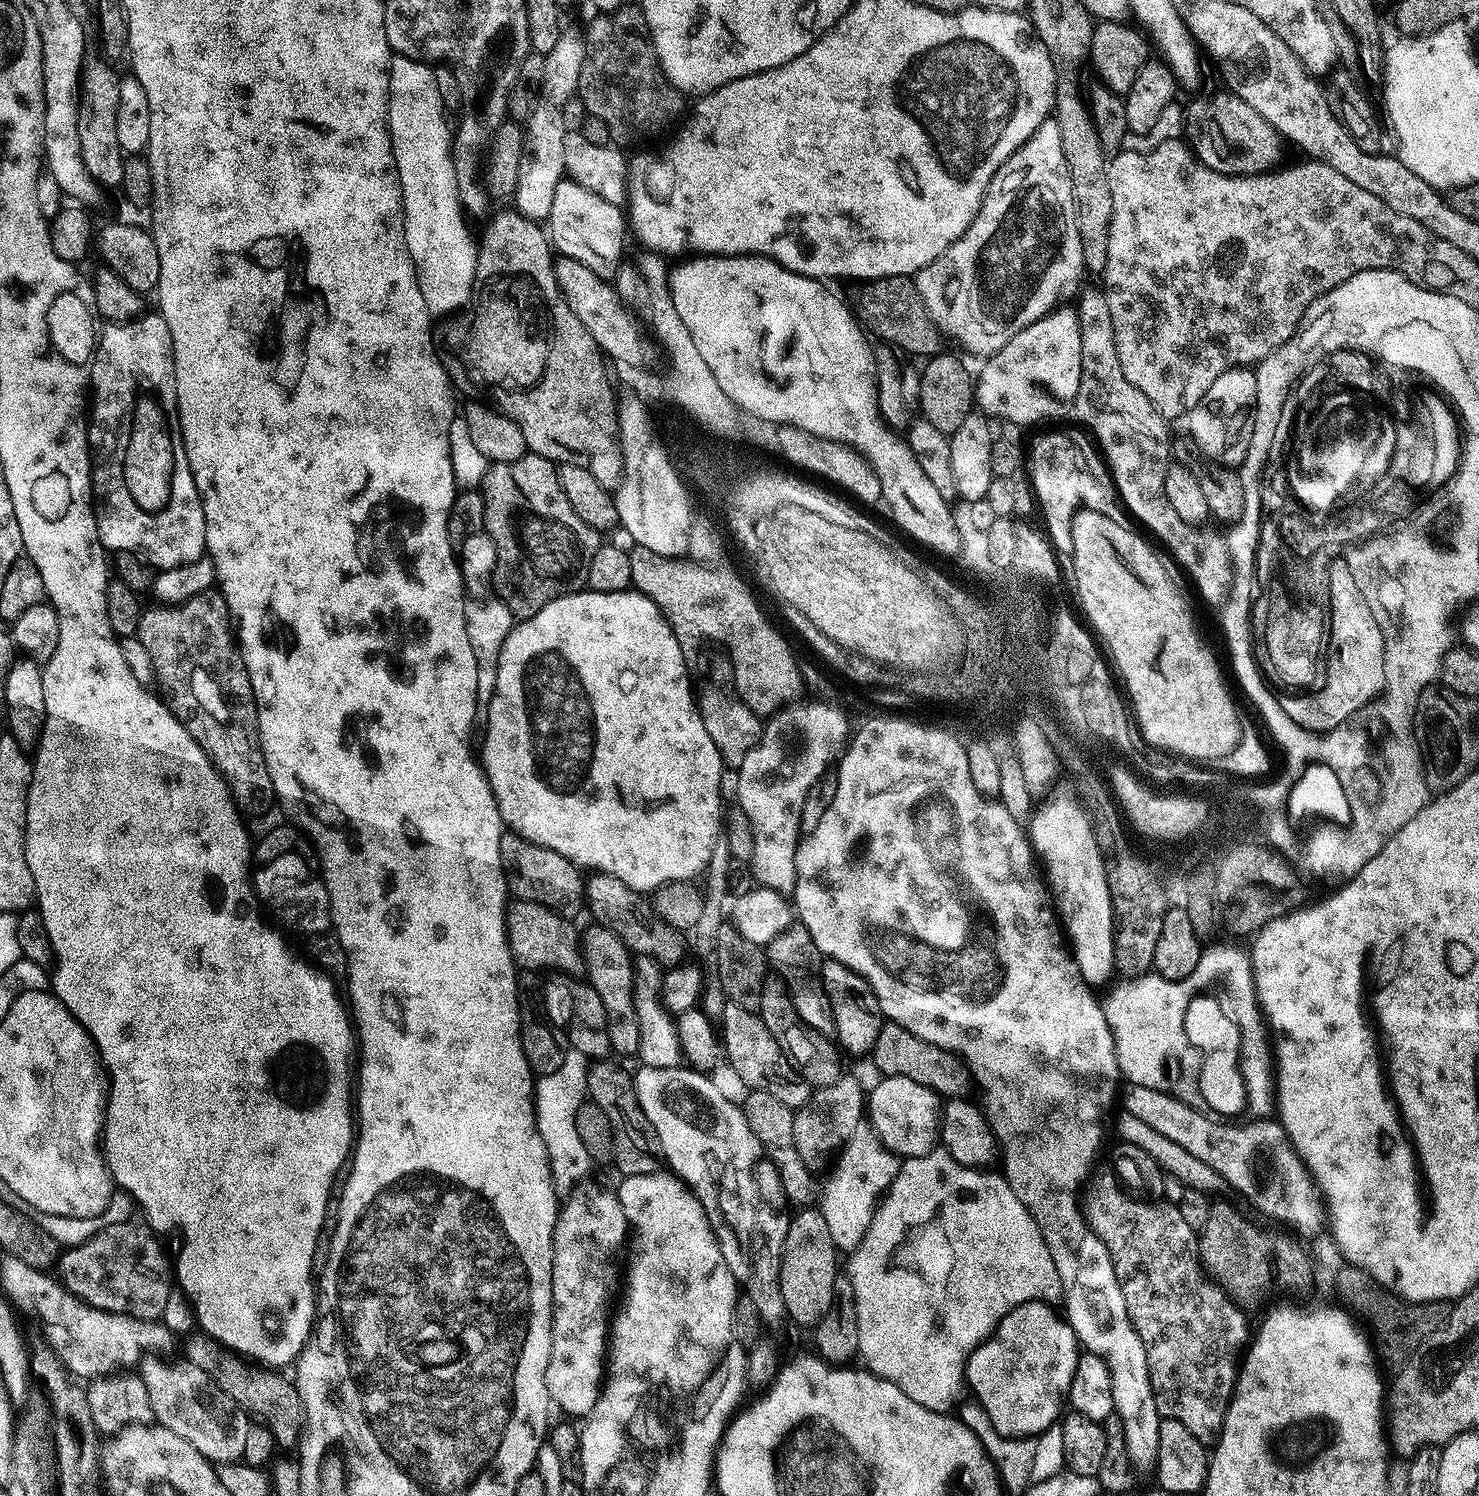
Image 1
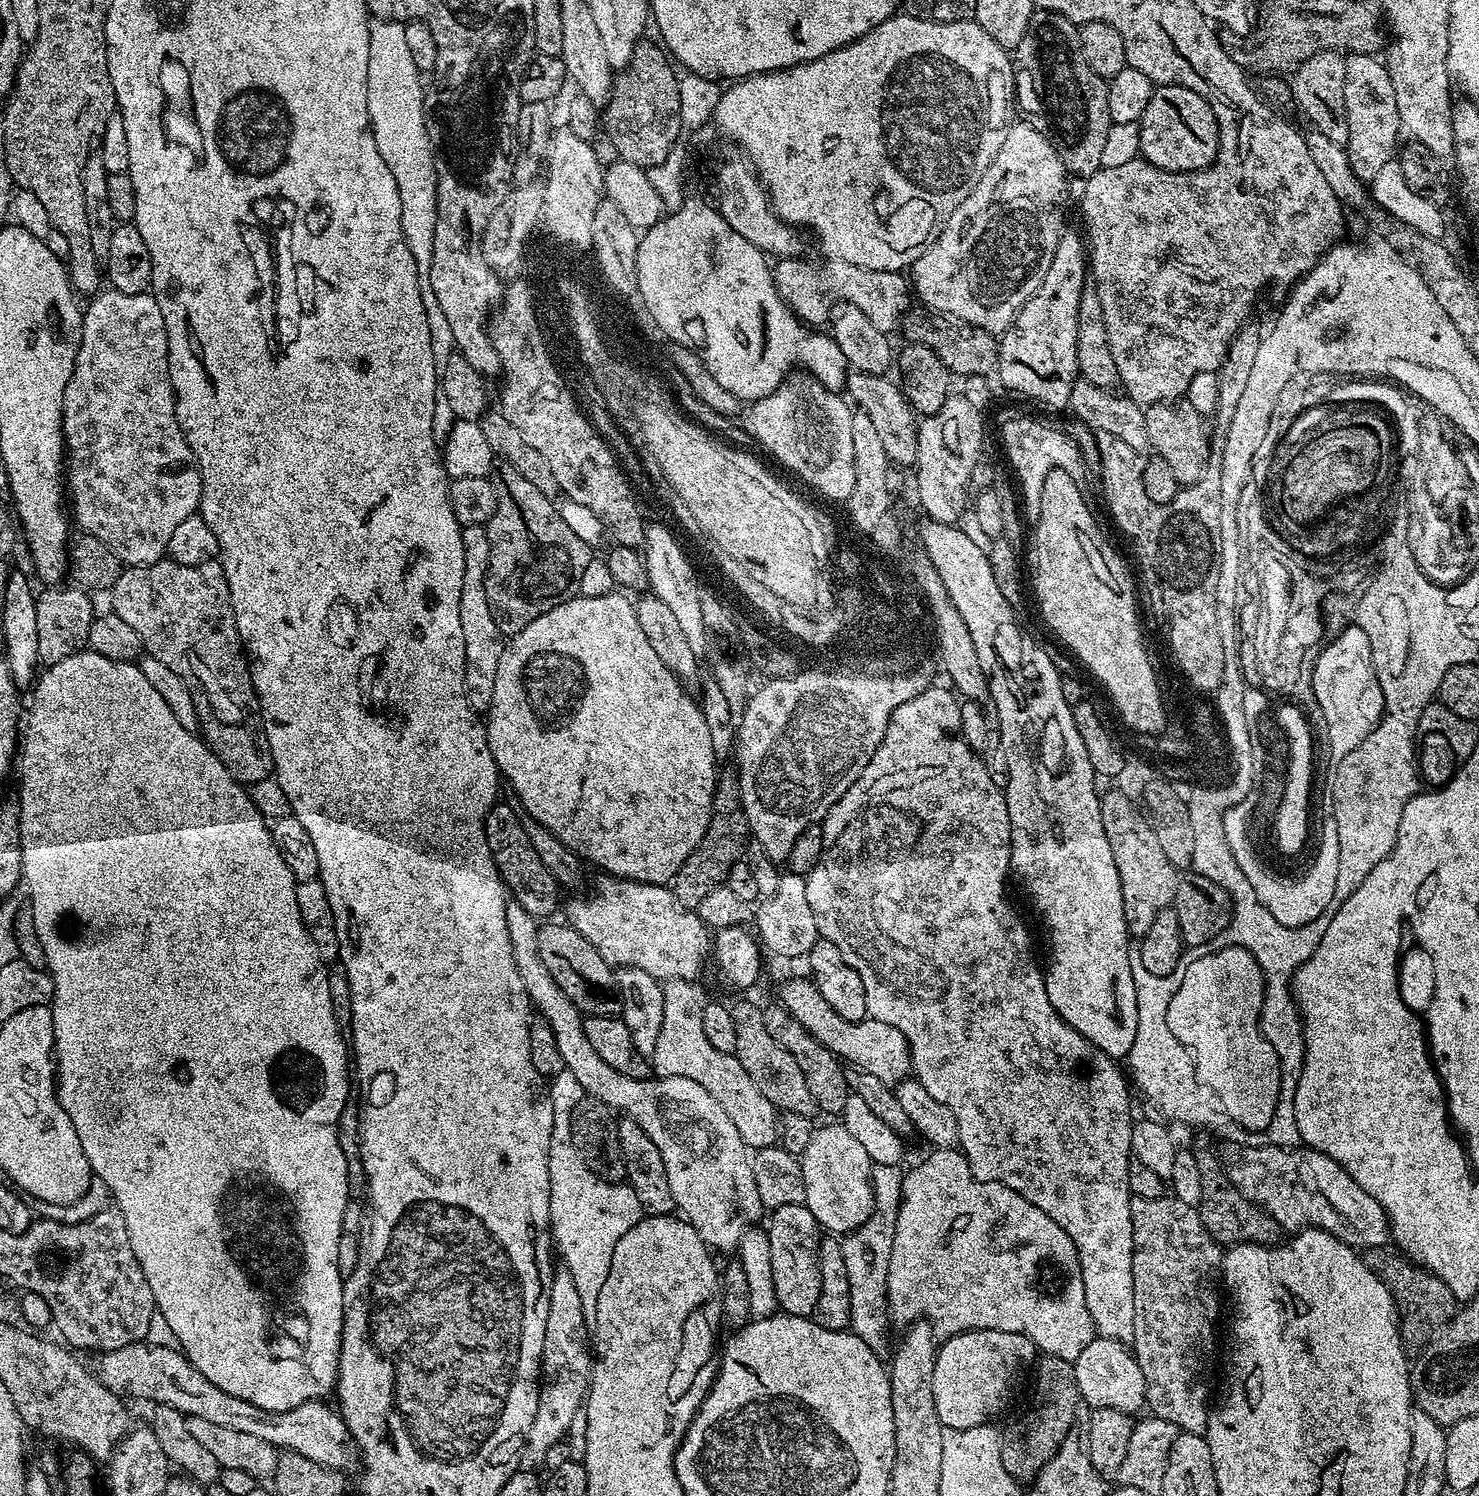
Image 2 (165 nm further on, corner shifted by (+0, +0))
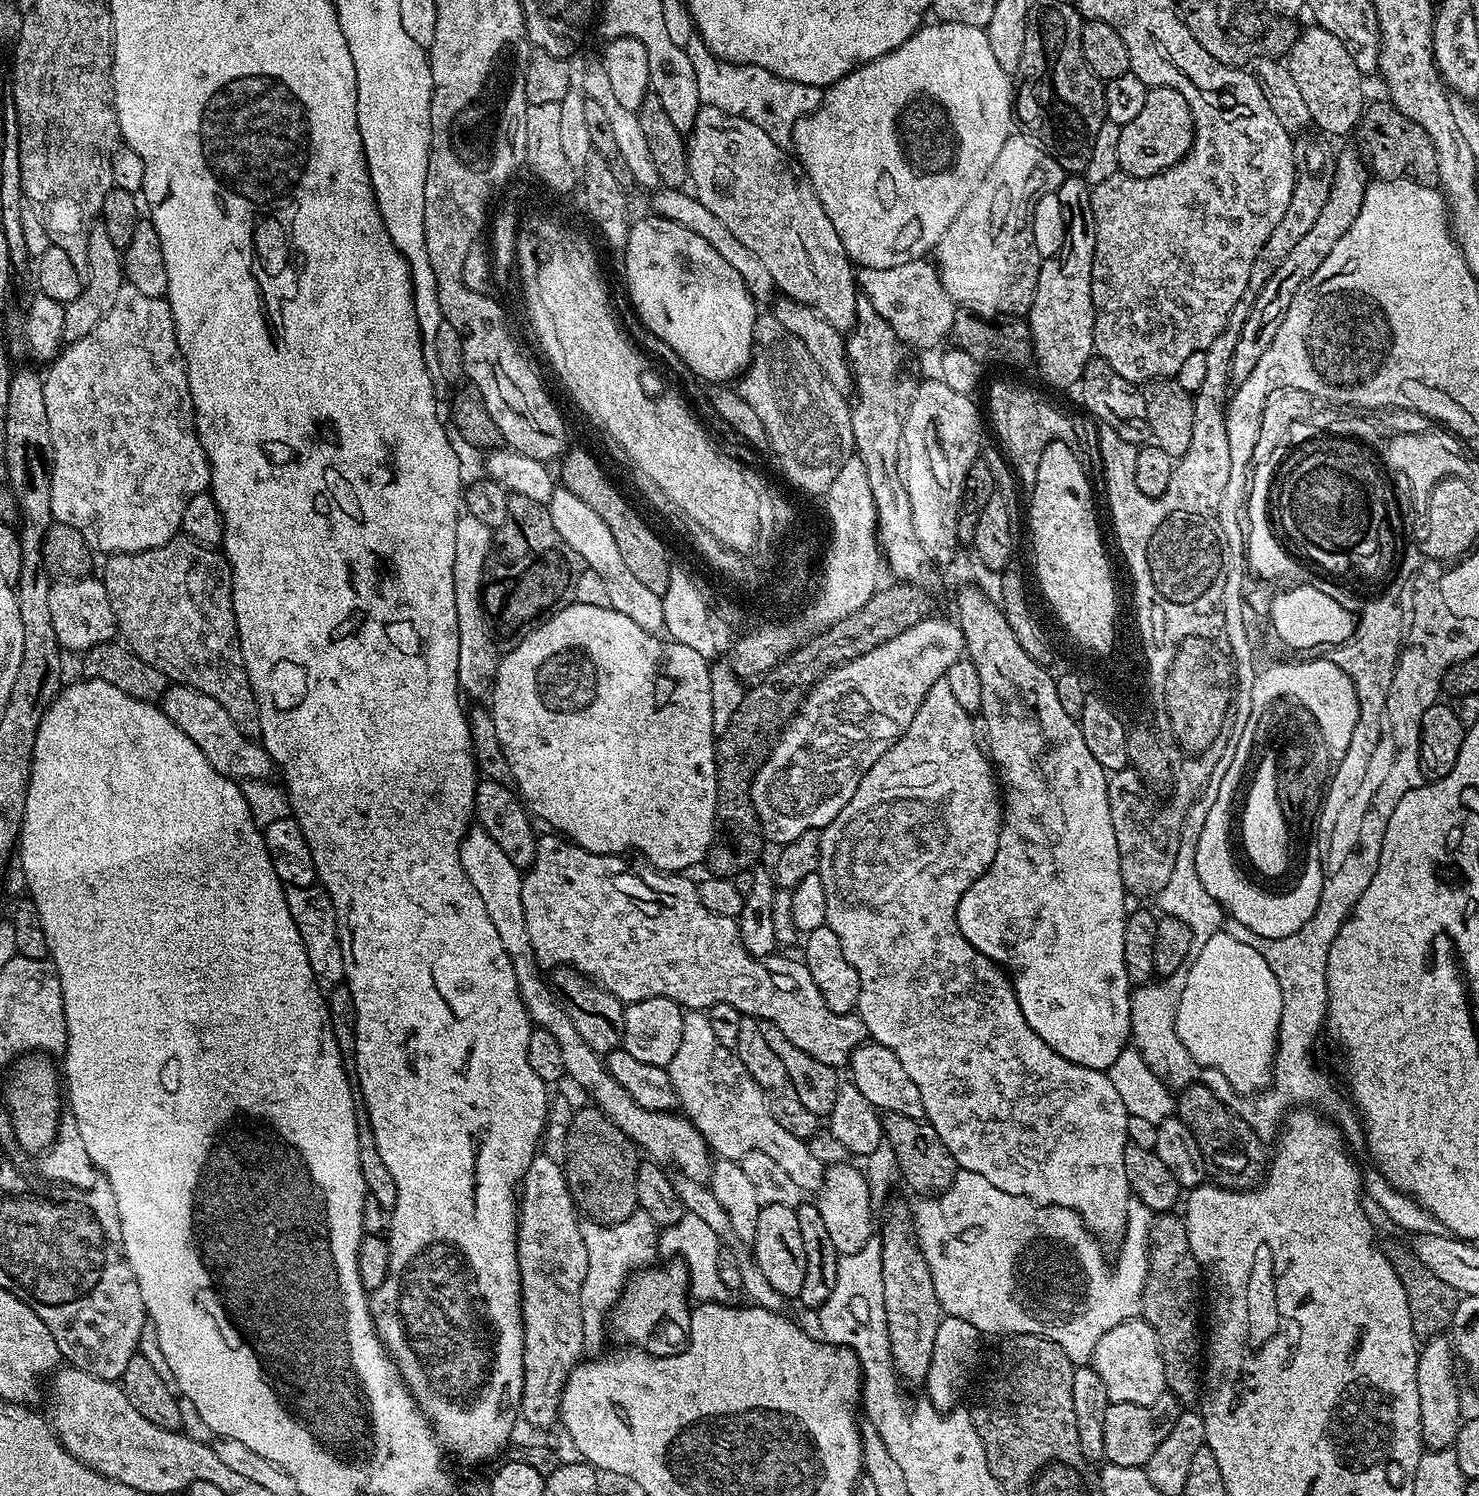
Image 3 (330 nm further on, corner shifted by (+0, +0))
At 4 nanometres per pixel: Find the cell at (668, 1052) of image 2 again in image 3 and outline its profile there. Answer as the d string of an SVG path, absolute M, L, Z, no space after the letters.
M707 1011L684 1012L682 1040L670 1058L667 1070L683 1115L691 1120L717 1157L739 1161L748 1150L760 1150L774 1158L804 1194L819 1189L825 1174L825 1161L819 1160L805 1141L774 1122L762 1090L754 1078L750 1078L746 1066L742 1066L733 1049L718 1042Z

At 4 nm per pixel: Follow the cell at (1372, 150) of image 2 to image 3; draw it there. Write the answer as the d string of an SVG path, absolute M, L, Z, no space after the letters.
M1348 148L1344 153L1336 156L1334 166L1334 182L1330 194L1326 197L1326 202L1322 205L1322 210L1318 213L1318 222L1310 226L1310 230L1303 238L1298 238L1298 243L1291 248L1290 254L1282 258L1282 262L1266 278L1262 290L1258 290L1252 297L1252 305L1248 312L1243 313L1244 321L1238 334L1238 342L1234 345L1234 352L1230 358L1230 370L1228 371L1228 383L1238 386L1250 378L1254 366L1258 366L1258 358L1270 350L1270 342L1274 342L1274 334L1278 334L1280 320L1290 310L1290 302L1294 302L1294 294L1304 283L1326 262L1330 250L1334 250L1334 245L1338 243L1338 238L1354 226L1354 218L1358 218L1358 210L1362 208L1364 195L1370 183L1370 168L1365 157L1358 154L1352 148Z

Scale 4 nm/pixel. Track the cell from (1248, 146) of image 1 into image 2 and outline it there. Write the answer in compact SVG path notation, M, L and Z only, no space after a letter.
M1179 82L1159 85L1140 119L1139 155L1167 172L1200 172L1216 161L1220 131L1216 115L1204 96Z

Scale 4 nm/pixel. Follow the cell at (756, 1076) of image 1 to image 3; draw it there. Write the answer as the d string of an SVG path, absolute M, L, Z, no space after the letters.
M741 1015L738 1022L738 1042L734 1049L736 1056L746 1066L750 1078L762 1090L764 1100L768 1104L770 1114L782 1130L790 1130L800 1140L807 1142L811 1136L815 1136L818 1131L818 1117L810 1114L806 1106L798 1098L798 1093L794 1090L794 1082L790 1082L790 1074L786 1074L786 1066L782 1066L782 1061L778 1059L778 1054L770 1050L770 1045L766 1042L766 1037L760 1029L760 1020L755 1016Z

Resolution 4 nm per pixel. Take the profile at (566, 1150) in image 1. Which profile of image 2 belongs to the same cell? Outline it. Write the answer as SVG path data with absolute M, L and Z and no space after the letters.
M568 1071L559 1072L551 1077L550 1095L554 1126L550 1134L550 1222L552 1223L552 1242L558 1253L559 1263L574 1278L585 1313L595 1313L598 1294L606 1274L610 1274L610 1262L618 1238L643 1220L645 1215L638 1202L638 1194L627 1182L609 1182L594 1171L578 1154L574 1138L570 1134L570 1114L579 1100L585 1099L578 1078Z

